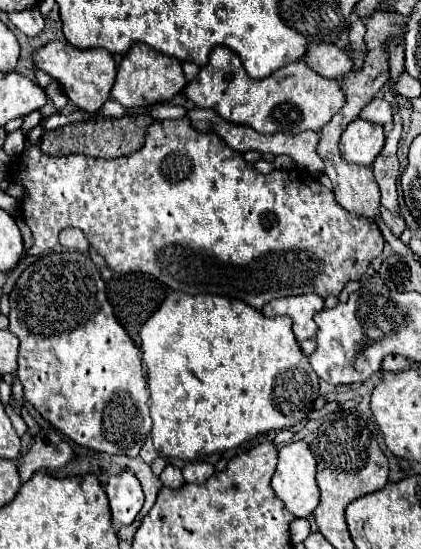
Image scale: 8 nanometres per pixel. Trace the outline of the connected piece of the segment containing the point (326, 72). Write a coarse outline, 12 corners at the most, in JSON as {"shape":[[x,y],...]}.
{"shape":[[311,43],[303,61],[315,73],[341,79],[353,67],[343,49]]}

